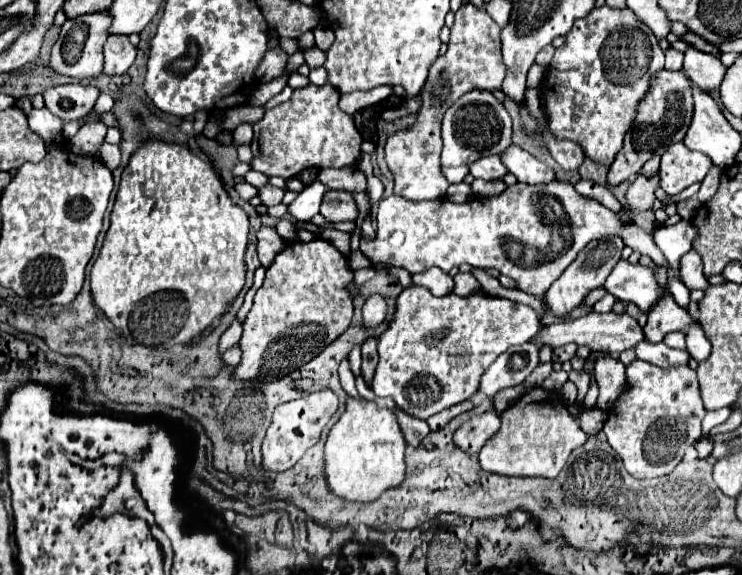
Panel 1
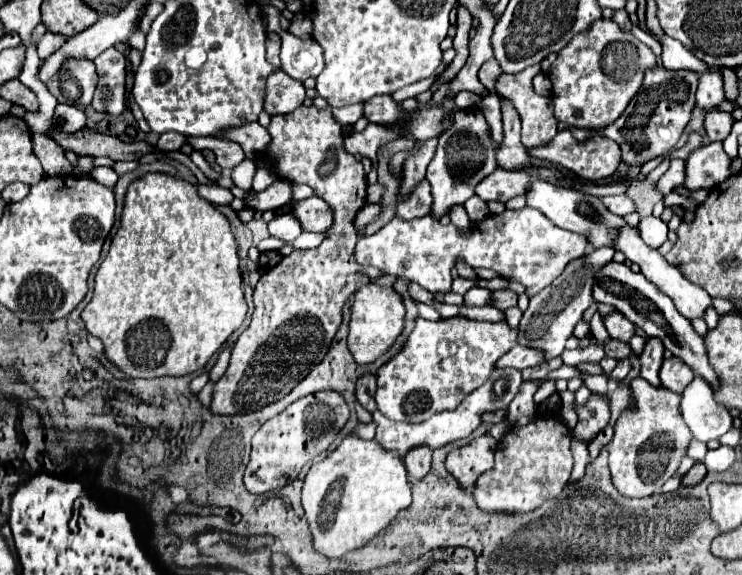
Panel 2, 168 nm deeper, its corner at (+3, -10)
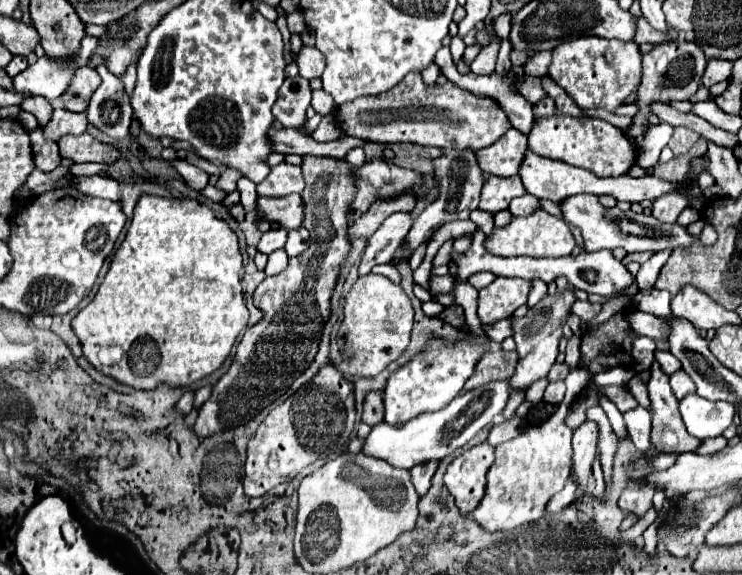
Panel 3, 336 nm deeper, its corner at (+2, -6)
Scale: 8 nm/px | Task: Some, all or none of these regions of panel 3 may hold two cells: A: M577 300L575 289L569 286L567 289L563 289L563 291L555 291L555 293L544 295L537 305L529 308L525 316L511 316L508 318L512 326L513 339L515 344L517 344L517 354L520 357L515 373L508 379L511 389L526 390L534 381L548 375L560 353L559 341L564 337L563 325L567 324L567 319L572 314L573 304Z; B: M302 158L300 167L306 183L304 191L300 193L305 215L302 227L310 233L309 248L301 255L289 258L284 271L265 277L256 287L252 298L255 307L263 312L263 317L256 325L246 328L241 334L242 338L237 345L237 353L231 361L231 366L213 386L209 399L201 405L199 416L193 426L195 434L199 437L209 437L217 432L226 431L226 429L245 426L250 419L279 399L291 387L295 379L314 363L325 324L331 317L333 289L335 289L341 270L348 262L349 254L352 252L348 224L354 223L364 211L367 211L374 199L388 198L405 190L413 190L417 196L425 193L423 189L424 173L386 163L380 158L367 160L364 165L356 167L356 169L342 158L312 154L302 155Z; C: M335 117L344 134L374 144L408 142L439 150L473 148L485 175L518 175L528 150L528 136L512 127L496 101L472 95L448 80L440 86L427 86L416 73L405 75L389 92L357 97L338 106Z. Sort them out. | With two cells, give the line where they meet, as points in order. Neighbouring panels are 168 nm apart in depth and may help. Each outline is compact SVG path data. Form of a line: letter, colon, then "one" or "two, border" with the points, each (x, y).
A: one
B: two, border (355, 169), (357, 191), (351, 204), (348, 223)
C: two, border (511, 127), (496, 141), (476, 152)

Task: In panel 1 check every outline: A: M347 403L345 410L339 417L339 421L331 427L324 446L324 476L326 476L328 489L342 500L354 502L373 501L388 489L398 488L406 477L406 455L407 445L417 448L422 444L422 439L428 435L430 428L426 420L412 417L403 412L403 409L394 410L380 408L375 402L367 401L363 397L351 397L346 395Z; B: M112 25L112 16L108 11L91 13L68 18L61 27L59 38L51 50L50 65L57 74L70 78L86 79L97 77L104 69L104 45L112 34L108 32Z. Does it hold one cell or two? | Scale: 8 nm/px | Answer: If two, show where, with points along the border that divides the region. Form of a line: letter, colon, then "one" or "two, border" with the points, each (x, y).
A: two, border (394, 410), (393, 412), (400, 431), (408, 443)
B: one

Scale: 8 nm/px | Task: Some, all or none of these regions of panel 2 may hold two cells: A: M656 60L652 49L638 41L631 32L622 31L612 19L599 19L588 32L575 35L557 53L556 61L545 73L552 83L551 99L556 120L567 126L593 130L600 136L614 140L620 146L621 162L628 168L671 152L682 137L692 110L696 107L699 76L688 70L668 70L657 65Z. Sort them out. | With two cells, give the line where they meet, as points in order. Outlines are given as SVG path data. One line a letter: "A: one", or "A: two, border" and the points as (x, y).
A: two, border (656, 66), (652, 66), (643, 75), (641, 85), (623, 112), (598, 133)

